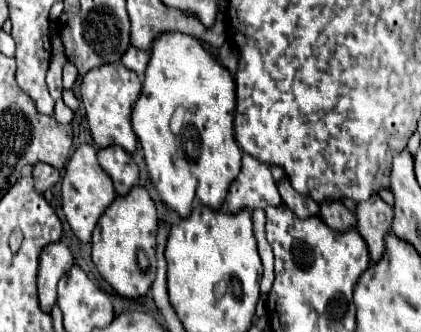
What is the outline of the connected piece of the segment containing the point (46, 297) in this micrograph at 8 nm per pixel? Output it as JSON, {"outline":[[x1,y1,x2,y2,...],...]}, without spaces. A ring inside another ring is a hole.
{"outline":[[52,242,42,248,38,270,38,300,44,312,50,312,56,304,56,284,72,268,74,258,66,244]]}

